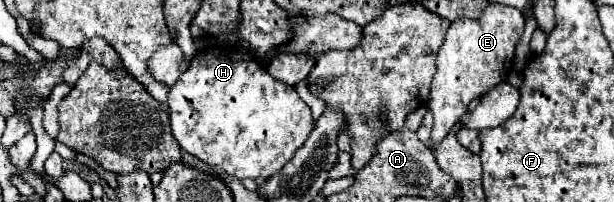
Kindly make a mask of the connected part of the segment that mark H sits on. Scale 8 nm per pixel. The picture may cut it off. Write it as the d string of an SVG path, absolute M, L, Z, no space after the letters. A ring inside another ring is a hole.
M235 47L197 51L189 69L179 77L179 81L175 81L175 87L171 87L169 93L171 131L179 145L199 161L219 167L237 179L271 177L289 163L293 153L309 135L309 111L309 105L297 95L295 87L273 79L255 55Z

